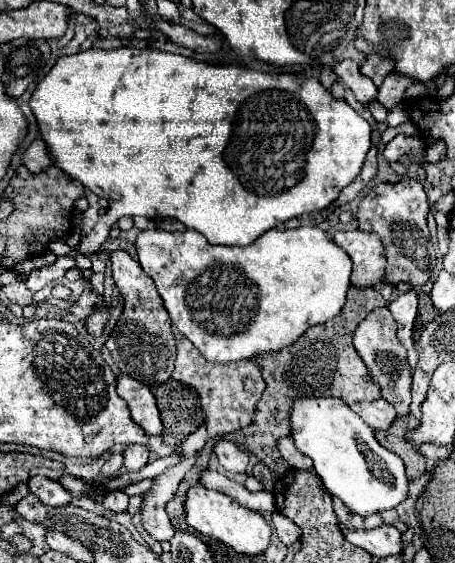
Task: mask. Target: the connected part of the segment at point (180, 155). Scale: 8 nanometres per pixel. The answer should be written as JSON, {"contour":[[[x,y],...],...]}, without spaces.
{"contour":[[[118,47],[118,49],[88,49],[80,51],[76,55],[66,55],[56,61],[56,65],[42,77],[38,87],[34,89],[30,97],[30,109],[36,117],[38,131],[42,141],[48,147],[52,165],[62,169],[68,177],[80,181],[84,187],[94,191],[100,197],[108,199],[108,210],[101,215],[96,226],[80,237],[78,251],[82,255],[98,253],[102,243],[108,239],[111,227],[124,215],[144,215],[144,217],[156,219],[156,217],[171,218],[184,223],[188,229],[194,229],[202,233],[208,243],[212,245],[250,245],[256,237],[260,237],[264,231],[282,225],[284,221],[304,215],[304,213],[316,213],[326,209],[332,201],[338,199],[340,189],[350,185],[362,171],[364,157],[370,151],[370,135],[372,127],[370,123],[358,115],[344,99],[332,97],[332,93],[314,77],[306,75],[292,75],[292,73],[264,73],[256,69],[246,67],[224,67],[224,65],[210,65],[200,63],[182,55],[162,53],[156,49],[136,49],[136,47]]]}

